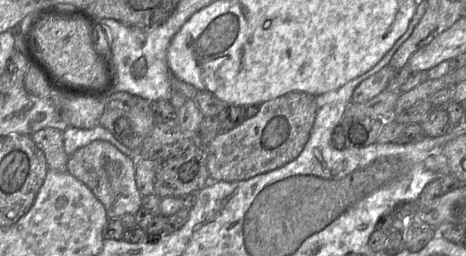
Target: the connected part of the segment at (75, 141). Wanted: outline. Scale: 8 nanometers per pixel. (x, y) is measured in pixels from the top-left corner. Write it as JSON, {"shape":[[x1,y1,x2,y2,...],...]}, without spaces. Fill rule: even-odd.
{"shape":[[98,125,93,129,80,129,70,126,63,131,64,148,68,156,71,156,79,148,95,140,108,141,124,155,132,158,133,160,137,160,137,153,121,144,106,128,101,125]]}

